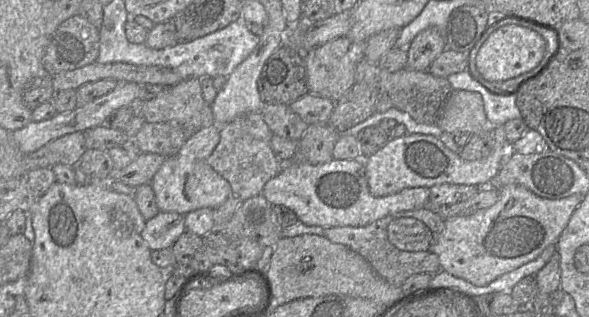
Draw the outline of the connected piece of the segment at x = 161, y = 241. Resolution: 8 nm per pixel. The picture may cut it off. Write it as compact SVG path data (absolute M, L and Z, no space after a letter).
M160 211L145 222L142 238L151 251L165 249L171 248L185 231L185 215Z

